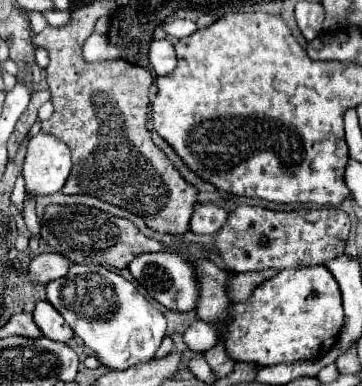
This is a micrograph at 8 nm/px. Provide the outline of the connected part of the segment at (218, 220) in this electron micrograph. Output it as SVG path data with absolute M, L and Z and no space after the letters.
M198 204L194 208L190 230L196 234L216 234L228 220L228 210L216 204Z

